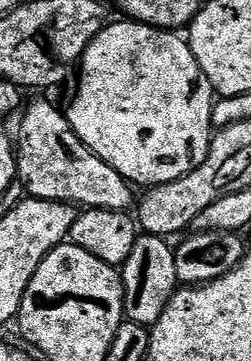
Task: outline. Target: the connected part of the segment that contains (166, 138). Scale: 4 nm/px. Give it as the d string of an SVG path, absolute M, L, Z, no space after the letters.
M108 22L85 49L77 68L79 88L65 114L77 137L94 155L121 173L128 183L140 183L140 188L146 189L177 181L204 163L213 138L211 108L215 106L217 96L201 65L197 65L190 42L179 36L182 34L150 27L148 23L122 22Z

